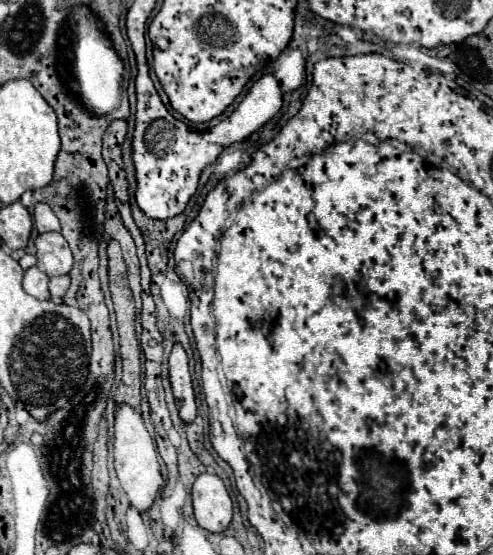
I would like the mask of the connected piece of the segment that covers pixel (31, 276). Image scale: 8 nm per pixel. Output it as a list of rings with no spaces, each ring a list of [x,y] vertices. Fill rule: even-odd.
[[[30,267],[24,273],[24,289],[30,295],[34,295],[36,299],[50,299],[50,295],[48,295],[48,277],[38,267]]]

